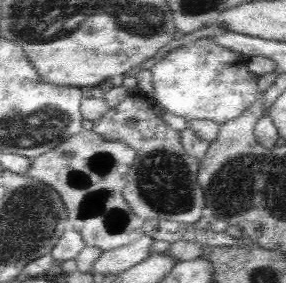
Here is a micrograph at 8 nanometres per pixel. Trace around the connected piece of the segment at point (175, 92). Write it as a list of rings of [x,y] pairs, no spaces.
[[[213,37],[198,38],[190,44],[170,50],[164,58],[152,66],[153,99],[165,112],[185,118],[188,122],[208,119],[220,125],[224,124],[248,112],[257,98],[263,94],[259,89],[258,74],[250,73],[246,63],[247,59],[242,53],[220,46]]]

